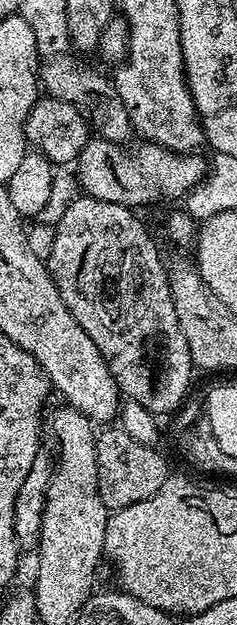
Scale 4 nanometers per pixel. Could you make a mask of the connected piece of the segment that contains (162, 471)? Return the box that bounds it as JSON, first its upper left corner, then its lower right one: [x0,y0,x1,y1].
[97,426,171,510]

